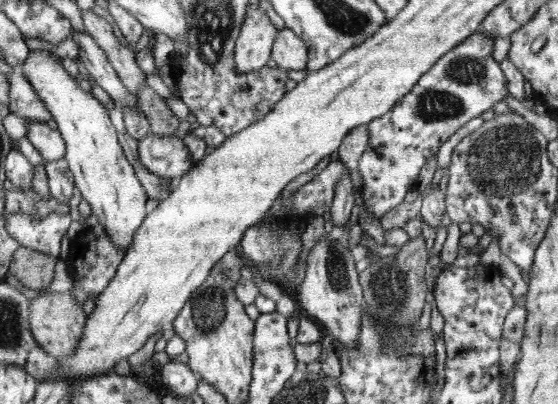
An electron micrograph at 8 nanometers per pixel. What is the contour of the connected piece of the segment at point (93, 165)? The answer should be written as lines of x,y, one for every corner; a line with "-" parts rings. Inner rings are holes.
47,50
29,51
26,62
19,67
29,78
37,95
45,103
65,140
65,159
73,172
76,186
82,198
89,202
90,212
98,218
111,241
123,252
133,244
134,233
144,222
150,210
147,192
140,184
135,170
125,157
119,138
104,105
80,86
80,79
70,76
56,53

